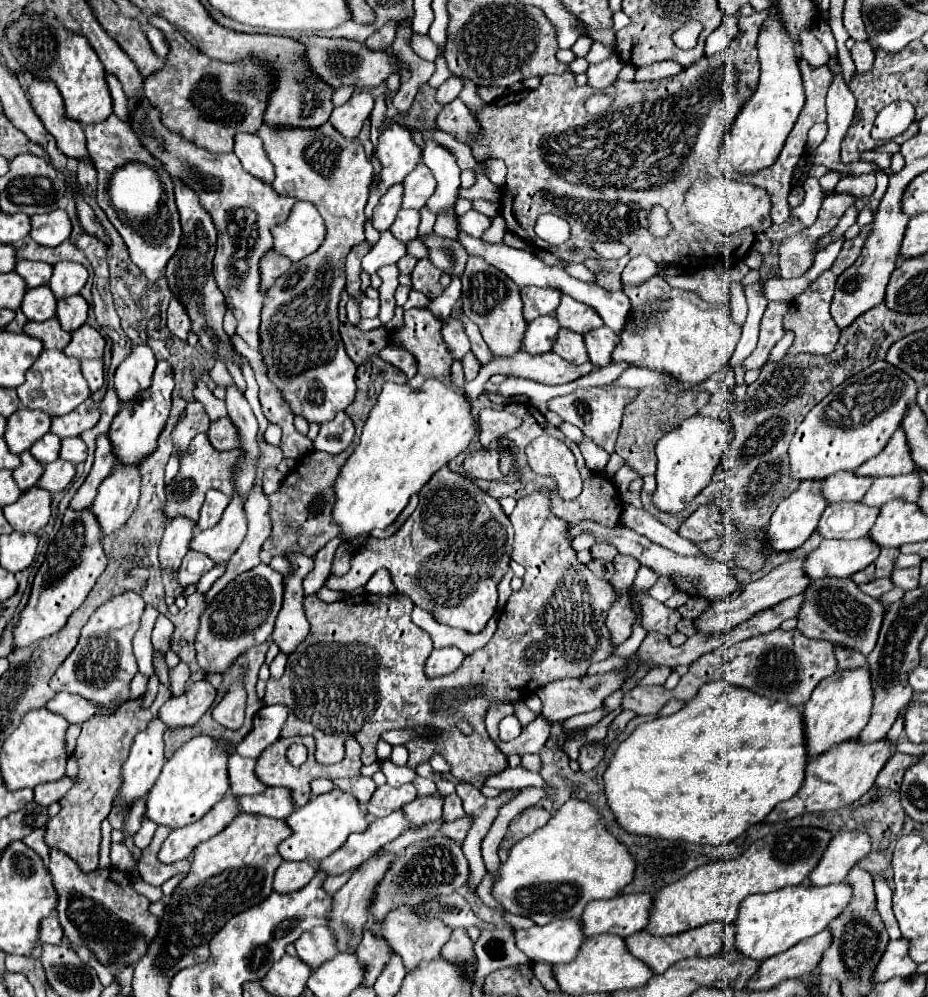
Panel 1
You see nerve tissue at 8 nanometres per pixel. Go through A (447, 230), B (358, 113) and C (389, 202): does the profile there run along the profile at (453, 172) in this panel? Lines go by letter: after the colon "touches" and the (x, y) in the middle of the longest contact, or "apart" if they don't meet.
A: touches (444, 210)
B: apart
C: apart

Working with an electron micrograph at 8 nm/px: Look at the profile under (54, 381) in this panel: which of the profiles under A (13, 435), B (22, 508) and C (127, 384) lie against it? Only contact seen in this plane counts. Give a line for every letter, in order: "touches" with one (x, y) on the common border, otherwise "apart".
A: touches (37, 409)
B: apart
C: apart

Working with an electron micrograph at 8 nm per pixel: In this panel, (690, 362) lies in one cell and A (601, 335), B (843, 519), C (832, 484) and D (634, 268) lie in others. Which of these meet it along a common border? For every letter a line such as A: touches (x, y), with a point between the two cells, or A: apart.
A: touches (614, 347)
B: apart
C: apart
D: touches (641, 284)

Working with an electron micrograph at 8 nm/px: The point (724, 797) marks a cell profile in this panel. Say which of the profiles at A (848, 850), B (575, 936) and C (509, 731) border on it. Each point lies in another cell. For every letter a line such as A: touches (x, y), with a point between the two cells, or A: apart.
A: apart
B: apart
C: apart

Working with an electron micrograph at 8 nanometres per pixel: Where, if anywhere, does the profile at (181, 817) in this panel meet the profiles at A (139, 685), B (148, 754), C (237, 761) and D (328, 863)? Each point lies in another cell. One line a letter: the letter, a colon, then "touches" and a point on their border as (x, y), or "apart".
A: apart
B: touches (155, 780)
C: touches (227, 773)
D: apart

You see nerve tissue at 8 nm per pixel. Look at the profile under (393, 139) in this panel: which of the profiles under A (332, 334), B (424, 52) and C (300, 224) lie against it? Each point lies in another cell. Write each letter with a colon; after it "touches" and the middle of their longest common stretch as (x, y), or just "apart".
A: touches (367, 200)
B: apart
C: apart

